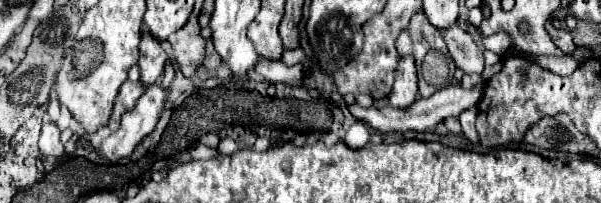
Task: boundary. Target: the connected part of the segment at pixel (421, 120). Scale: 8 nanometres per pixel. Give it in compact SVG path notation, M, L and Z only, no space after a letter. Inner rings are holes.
M479 84L477 88L473 90L465 90L463 86L445 86L443 90L435 92L431 98L419 98L411 108L407 110L399 110L399 108L393 108L393 106L385 106L385 108L361 108L359 104L353 104L351 106L351 114L361 120L361 122L367 122L371 128L379 130L379 132L407 132L407 130L417 130L417 132L425 132L425 130L431 130L433 126L437 126L439 122L443 122L445 118L449 116L459 116L463 110L467 108L473 108L479 98L481 98L481 92L483 92L483 84Z

